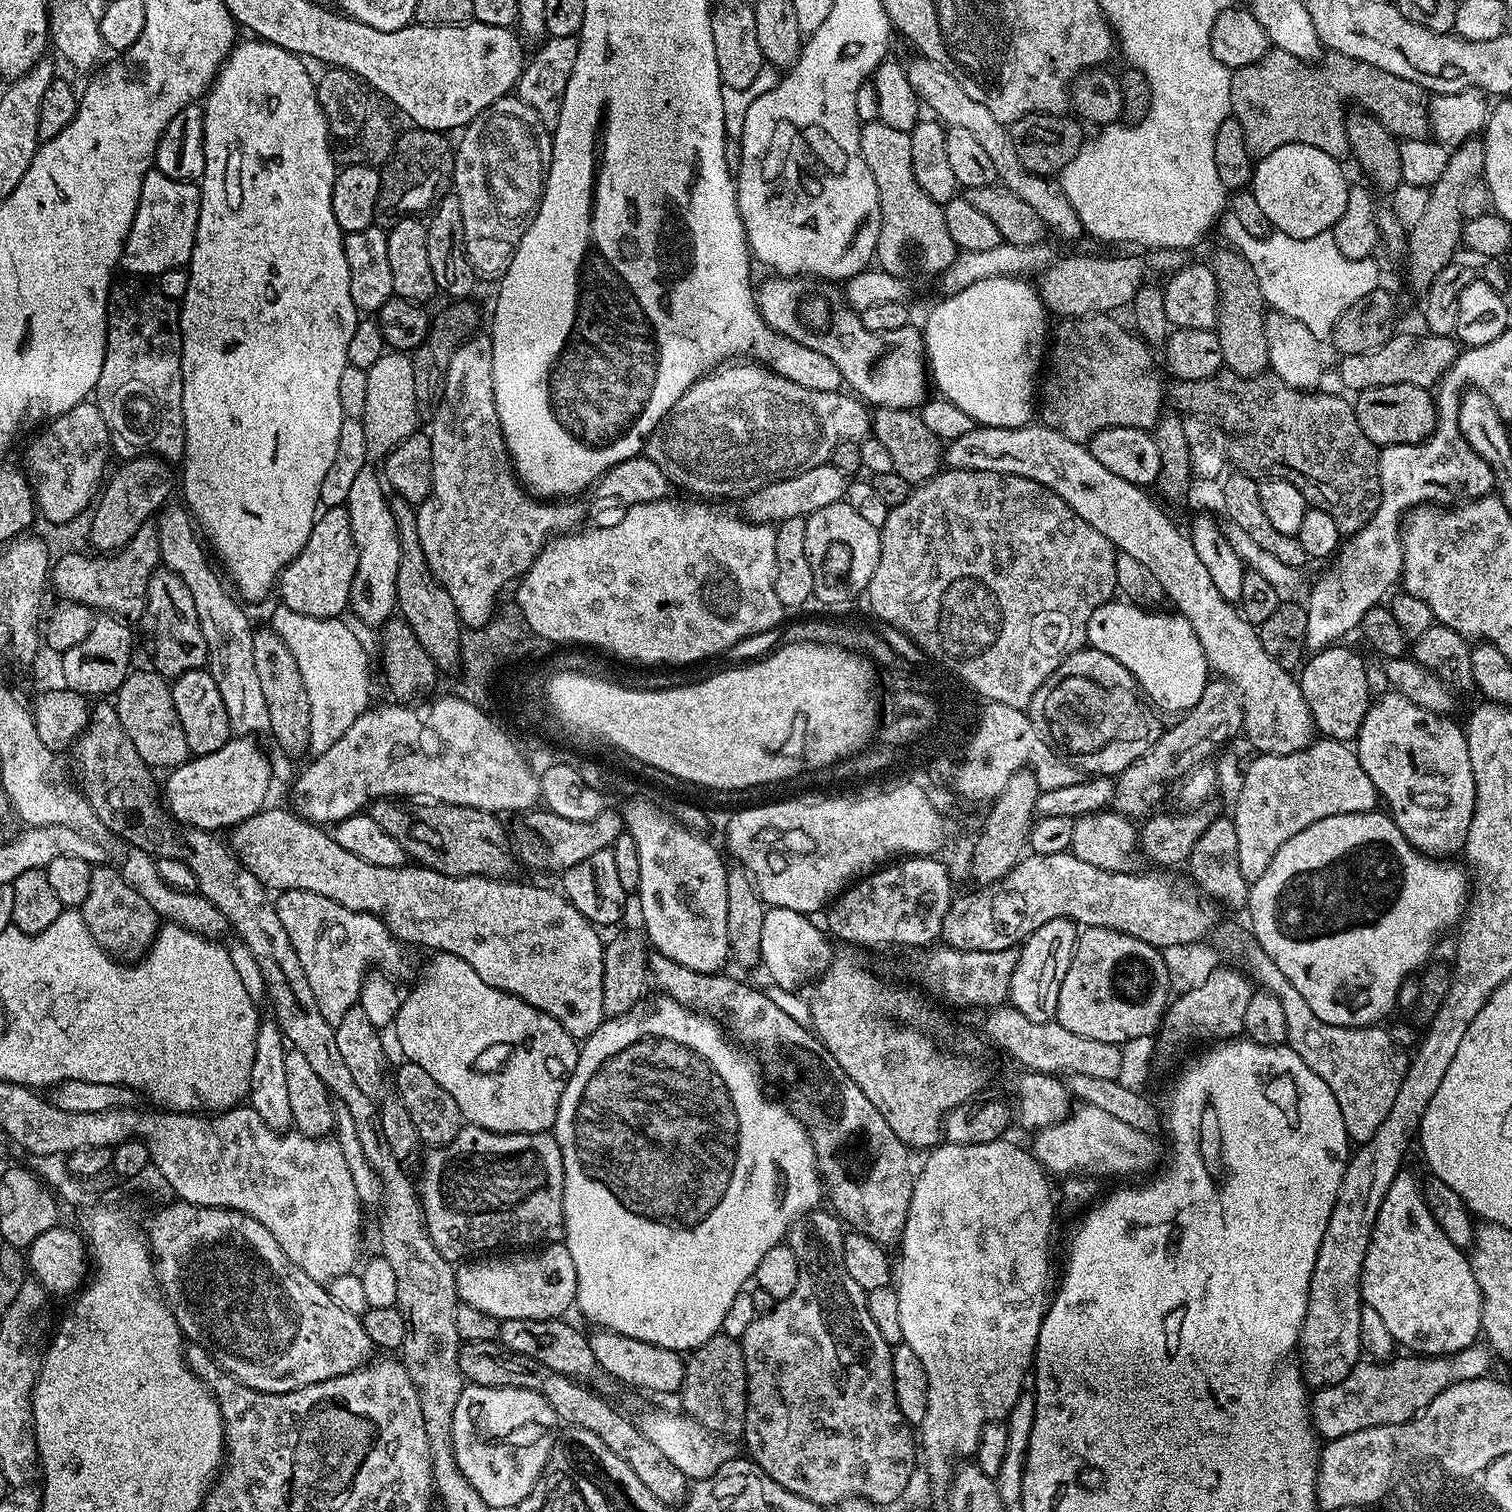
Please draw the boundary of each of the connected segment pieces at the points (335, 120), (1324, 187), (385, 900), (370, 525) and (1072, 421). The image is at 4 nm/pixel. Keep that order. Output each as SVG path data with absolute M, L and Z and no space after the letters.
M333 67L324 70L316 80L316 97L328 119L328 139L337 165L382 166L389 160L396 146L397 129L392 129L389 109L382 103L381 97L365 87L355 72Z
M1287 144L1272 151L1253 169L1250 191L1269 225L1285 237L1312 238L1331 231L1346 210L1350 182L1341 161L1316 146Z
M272 808L255 812L250 818L246 818L243 824L237 824L231 829L230 847L237 860L241 860L249 870L254 874L254 878L258 878L260 882L270 892L281 892L294 890L306 890L310 894L322 894L322 898L330 898L334 902L338 902L342 906L346 906L346 910L354 910L355 912L365 912L371 916L376 916L379 920L392 931L397 941L408 944L421 944L424 948L432 948L433 953L449 952L458 958L462 958L462 962L470 962L470 966L474 966L474 974L478 974L478 978L482 978L482 982L486 982L490 986L494 986L503 992L509 992L511 996L516 996L520 1000L526 1001L530 1006L534 1006L538 1010L542 1010L546 1014L550 1014L550 1018L554 1018L564 1027L577 1041L583 1042L588 1039L590 1034L594 1034L594 1030L598 1030L598 1026L604 1023L606 1017L604 1015L604 1007L602 1006L602 974L604 973L604 946L605 941L600 940L597 929L579 912L567 896L556 892L552 888L539 888L536 884L519 884L513 878L497 878L494 876L447 876L433 868L425 868L423 866L405 866L395 868L394 866L374 866L374 862L366 862L362 858L358 858L358 854L350 854L350 850L342 850L342 846L338 846L335 835L328 836L323 827L319 824L313 824L310 820L303 820L301 816L296 815L295 811L284 808Z
M367 464L358 472L347 498L351 534L355 548L359 551L358 566L351 584L349 609L364 623L379 627L391 619L396 610L396 580L401 544L397 536L396 517L384 494L386 490L383 481L372 467L373 465Z
M1093 312L1091 316L1070 316L1061 319L1050 336L1050 351L1046 356L1048 377L1042 380L1044 401L1041 404L1039 401L1038 416L1044 427L1058 430L1082 445L1087 445L1096 432L1114 426L1152 430L1162 415L1160 380L1151 372L1153 353L1140 336L1131 331L1128 333L1112 319L1116 318L1102 312Z

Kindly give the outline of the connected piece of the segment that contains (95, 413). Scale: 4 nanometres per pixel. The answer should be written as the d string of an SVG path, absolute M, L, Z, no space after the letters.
M85 402L74 406L61 416L51 417L47 424L48 429L41 436L34 437L32 445L25 450L22 471L32 488L32 496L36 499L39 515L45 516L52 524L68 524L88 503L88 507L93 503L94 497L105 479L104 467L108 464L108 456L113 455L112 435L108 432L106 418L102 418L100 408L95 402Z

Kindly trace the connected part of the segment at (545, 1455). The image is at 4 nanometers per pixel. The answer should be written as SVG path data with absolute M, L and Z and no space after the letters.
M468 1384L454 1406L452 1449L462 1474L478 1490L482 1502L494 1510L512 1510L534 1490L550 1458L556 1427L550 1402L534 1390Z

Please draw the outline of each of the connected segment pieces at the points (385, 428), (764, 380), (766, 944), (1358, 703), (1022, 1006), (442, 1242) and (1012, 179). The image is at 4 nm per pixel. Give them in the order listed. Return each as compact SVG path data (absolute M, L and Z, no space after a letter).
M390 350L381 355L374 366L366 370L366 374L365 407L361 416L366 452L369 459L382 460L419 427L420 407L414 398L412 359L407 353Z
M748 362L729 363L693 382L690 390L665 414L664 421L648 435L646 455L667 474L673 485L681 484L696 495L693 497L747 497L765 484L829 463L839 444L847 440L860 442L869 435L872 426L869 405L855 395L844 390L808 390L769 367L744 363Z
M769 907L765 911L762 922L760 964L768 971L770 978L768 980L773 985L793 990L803 989L803 984L810 983L809 985L811 985L813 982L819 981L824 971L832 965L834 959L833 941L826 935L825 929L821 925L820 929L812 920L815 919L811 915L798 910Z
M1344 646L1322 648L1309 655L1299 669L1298 679L1315 731L1329 740L1352 742L1360 732L1370 703L1366 686L1366 660L1350 649L1340 647Z
M1051 920L1046 926L1038 926L1019 949L1014 974L1010 978L1008 1000L1030 1022L1046 1022L1056 1019L1058 990L1062 990L1062 978L1070 970L1072 956L1076 952L1077 925L1070 920Z
M473 1124L461 1127L460 1133L448 1144L429 1147L423 1153L424 1177L418 1180L418 1191L424 1205L424 1219L428 1225L428 1232L432 1236L434 1246L442 1258L453 1262L463 1261L465 1258L475 1257L477 1254L488 1254L491 1248L504 1250L507 1244L516 1246L543 1246L545 1244L559 1244L564 1238L564 1163L562 1150L558 1146L555 1135L551 1131L531 1132L530 1134L502 1134L479 1128Z
M916 56L914 57L915 59L912 61L907 61L907 64L905 65L905 68L907 70L907 77L910 81L911 86L914 87L915 90L915 94L916 96L919 97L921 103L928 109L928 107L933 111L931 112L938 120L940 120L941 123L944 123L947 127L953 127L953 128L960 128L960 129L968 129L970 131L970 134L974 135L974 138L977 139L977 141L979 143L981 143L981 147L985 148L986 154L989 155L990 160L992 161L992 163L994 164L994 168L995 168L995 172L997 174L997 179L999 180L999 183L1005 187L1008 188L1010 190L1011 193L1014 193L1018 196L1018 198L1020 198L1022 200L1022 202L1027 202L1029 203L1029 205L1031 207L1034 208L1035 213L1038 214L1038 216L1040 218L1042 218L1045 227L1048 227L1051 231L1052 229L1062 238L1066 239L1066 240L1074 240L1076 239L1079 235L1082 236L1083 235L1083 224L1081 222L1081 220L1078 218L1078 214L1075 213L1074 208L1072 207L1072 205L1070 205L1069 199L1066 198L1065 194L1063 191L1061 191L1060 189L1060 184L1059 181L1057 179L1048 177L1048 176L1041 176L1039 174L1034 174L1030 171L1028 171L1024 165L1022 165L1022 163L1020 162L1019 158L1016 155L1015 152L1015 148L1013 146L1013 142L1011 140L1011 136L1009 133L1009 129L1007 128L1007 125L1004 125L1003 123L1001 123L1000 120L994 118L994 114L991 114L990 110L986 109L986 106L983 106L982 102L975 102L974 99L971 99L970 96L968 95L968 93L966 92L966 90L963 90L962 86L960 86L958 84L958 82L956 82L954 80L954 76L950 75L950 73L942 68L939 68L936 66L935 63L933 63L932 60L928 60L924 57L921 56Z

